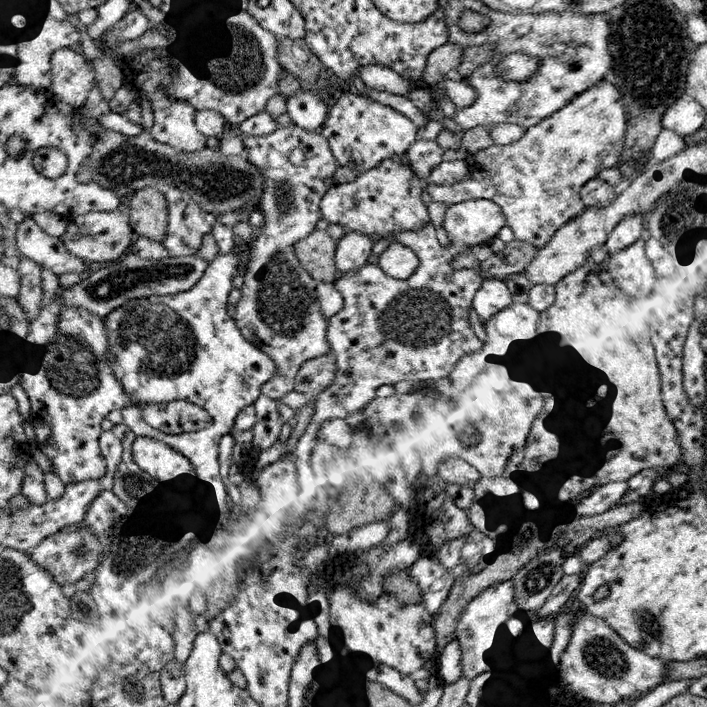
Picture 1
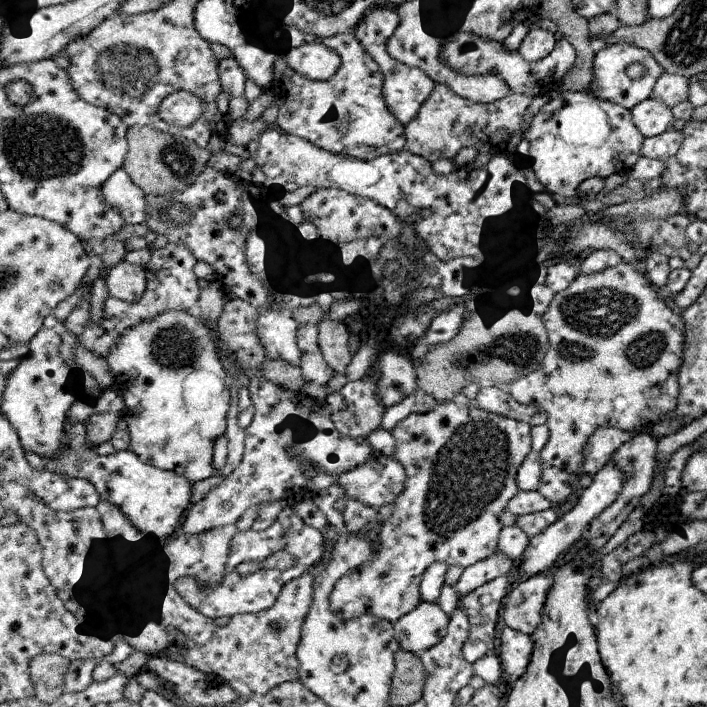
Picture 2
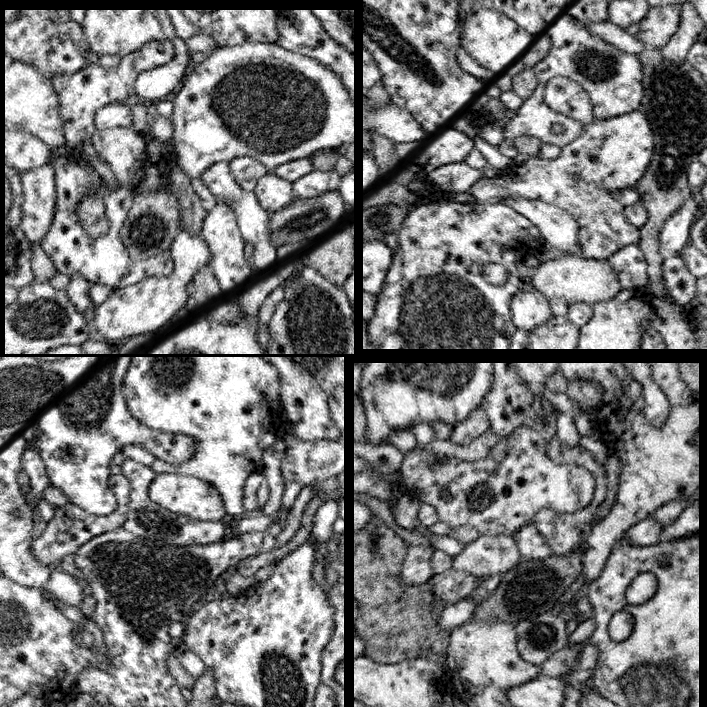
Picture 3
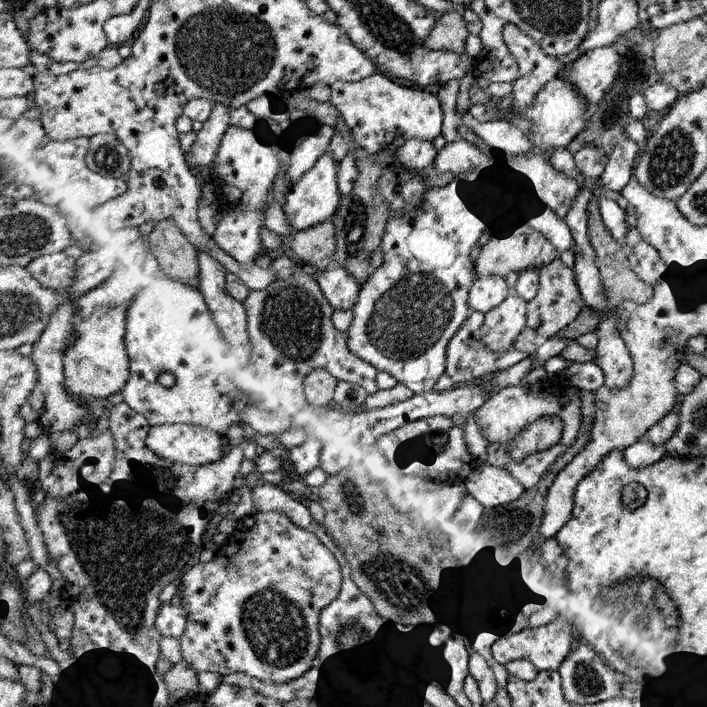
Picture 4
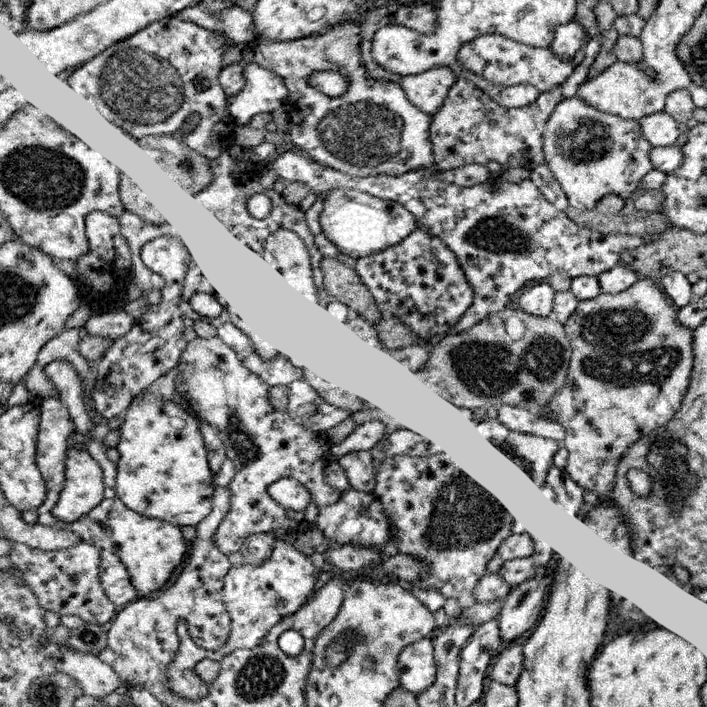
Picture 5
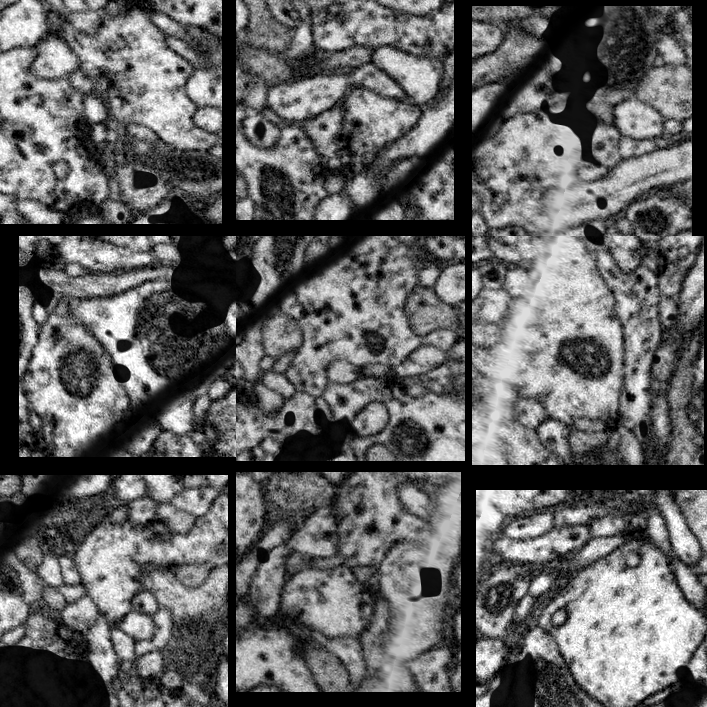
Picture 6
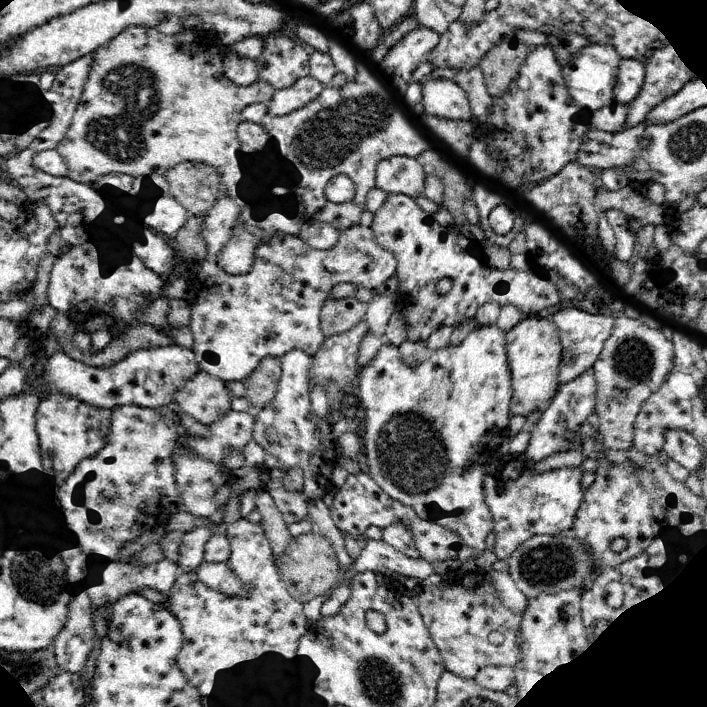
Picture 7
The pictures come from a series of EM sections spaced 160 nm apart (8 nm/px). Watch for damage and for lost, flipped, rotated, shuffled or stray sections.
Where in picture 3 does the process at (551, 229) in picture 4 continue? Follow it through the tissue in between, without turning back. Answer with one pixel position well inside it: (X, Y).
(559, 230)

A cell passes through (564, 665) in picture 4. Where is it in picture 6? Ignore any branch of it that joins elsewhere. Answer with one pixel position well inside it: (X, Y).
(545, 699)

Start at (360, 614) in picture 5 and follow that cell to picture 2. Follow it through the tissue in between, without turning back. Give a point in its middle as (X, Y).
(366, 646)

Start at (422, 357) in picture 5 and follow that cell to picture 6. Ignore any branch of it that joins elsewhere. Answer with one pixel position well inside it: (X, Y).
(282, 333)

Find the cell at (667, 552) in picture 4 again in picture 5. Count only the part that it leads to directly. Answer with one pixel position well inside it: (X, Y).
(647, 686)

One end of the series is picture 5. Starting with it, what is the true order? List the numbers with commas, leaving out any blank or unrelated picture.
5, 2, 7, 6, 1, 3, 4

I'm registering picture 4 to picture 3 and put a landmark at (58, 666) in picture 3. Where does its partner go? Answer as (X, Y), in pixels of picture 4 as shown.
(29, 655)

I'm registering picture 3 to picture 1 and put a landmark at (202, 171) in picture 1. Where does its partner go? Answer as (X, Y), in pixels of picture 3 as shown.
(246, 220)

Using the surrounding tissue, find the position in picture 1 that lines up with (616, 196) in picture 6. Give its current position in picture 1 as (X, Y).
(648, 206)

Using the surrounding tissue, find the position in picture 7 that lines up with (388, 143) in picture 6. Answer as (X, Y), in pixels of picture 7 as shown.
(91, 406)

